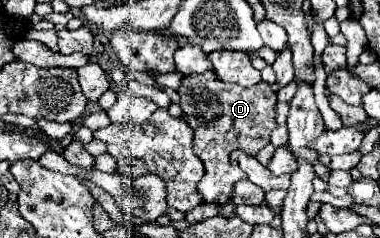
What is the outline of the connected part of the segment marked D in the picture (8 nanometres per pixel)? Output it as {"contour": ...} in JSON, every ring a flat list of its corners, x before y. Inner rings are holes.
{"contour":[[207,70,205,74,183,76,179,86,179,98,179,106,183,108,183,120,195,132,193,150,205,166,205,176,197,184,199,194,205,202,219,202,219,214,231,216,235,212,235,206,229,202,233,184,247,176,235,162,229,160,229,154,233,150,245,150,245,154,255,156,263,146,269,144,269,134,275,128,277,96,267,82,243,88,237,84,225,84,217,78,213,70],[215,110,219,110,219,114,213,114]]}

